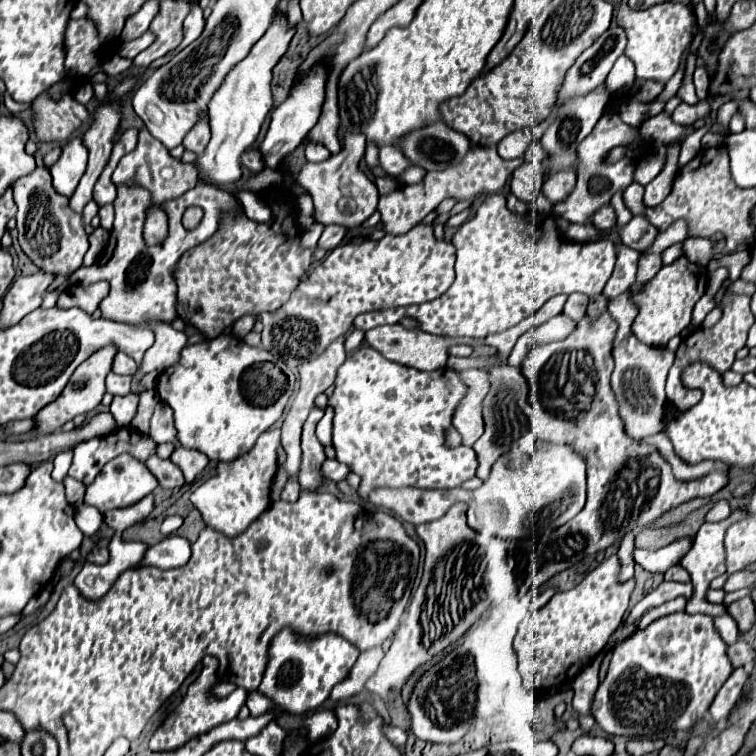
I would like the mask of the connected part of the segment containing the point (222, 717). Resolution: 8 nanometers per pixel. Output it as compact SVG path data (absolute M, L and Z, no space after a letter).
M205 657L203 661L203 671L201 675L195 679L195 683L189 687L187 695L183 697L183 701L167 715L167 719L161 723L161 727L153 733L153 737L149 739L149 749L151 751L173 751L177 747L183 747L189 739L207 733L211 727L217 727L225 721L231 721L237 717L241 705L247 699L247 691L245 689L235 689L231 695L227 695L225 699L215 699L211 697L209 689L213 687L213 683L217 681L217 659L215 657Z

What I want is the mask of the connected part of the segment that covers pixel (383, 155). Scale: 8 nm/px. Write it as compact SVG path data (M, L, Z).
M379 147L379 165L381 169L391 175L391 177L397 177L399 173L403 173L411 163L405 159L405 155L397 149L397 147Z

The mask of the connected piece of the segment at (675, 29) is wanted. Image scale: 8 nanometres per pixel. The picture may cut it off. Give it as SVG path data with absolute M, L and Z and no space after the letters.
M671 1L655 5L647 11L633 11L629 9L627 3L619 3L617 23L621 23L621 27L625 29L627 35L625 55L635 63L635 77L641 81L667 83L671 75L677 71L681 53L689 47L695 17L689 7Z

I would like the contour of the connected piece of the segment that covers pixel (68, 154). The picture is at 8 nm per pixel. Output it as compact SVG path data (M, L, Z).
M73 137L65 143L61 157L49 169L53 177L53 187L61 195L71 197L79 179L85 173L85 167L87 167L87 147L83 145L81 137Z

